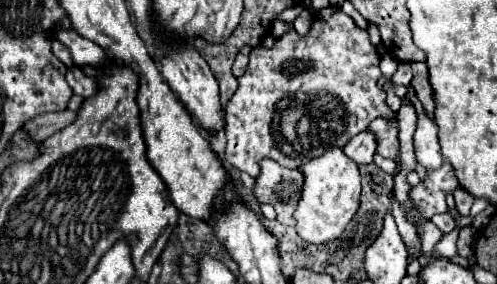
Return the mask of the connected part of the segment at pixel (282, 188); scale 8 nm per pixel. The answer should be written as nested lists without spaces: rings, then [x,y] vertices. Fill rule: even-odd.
[[[263,159],[259,165],[261,171],[255,177],[253,195],[259,203],[269,203],[275,209],[279,223],[295,225],[293,211],[297,207],[303,187],[301,171],[281,167],[273,159]]]

